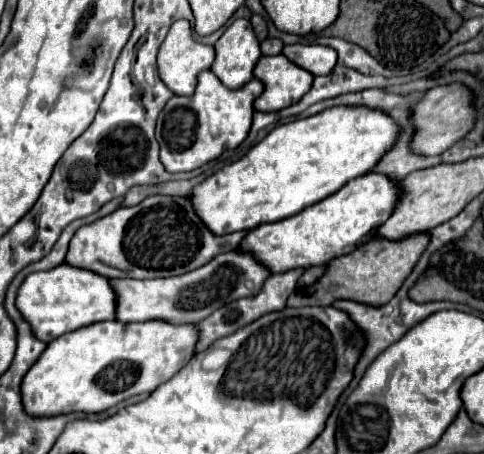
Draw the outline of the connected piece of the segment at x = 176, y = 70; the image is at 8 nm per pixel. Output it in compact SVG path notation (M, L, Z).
M178 19L178 21L172 23L172 27L170 27L166 39L164 39L164 43L162 43L160 49L158 49L158 61L156 61L158 77L162 79L162 83L164 83L174 95L192 95L192 91L196 89L196 75L198 75L200 71L204 71L204 69L210 69L212 59L214 59L212 47L194 41L194 39L192 39L190 23L184 21L184 19Z

